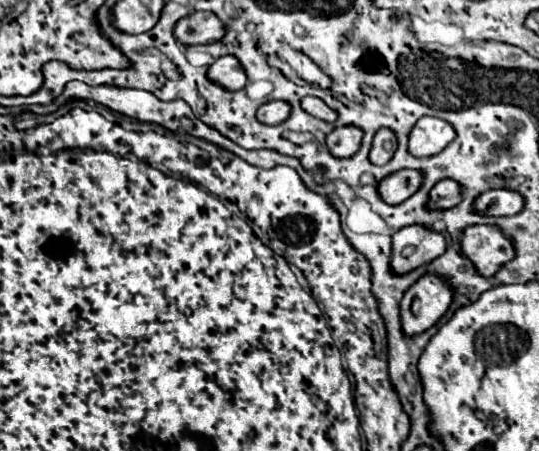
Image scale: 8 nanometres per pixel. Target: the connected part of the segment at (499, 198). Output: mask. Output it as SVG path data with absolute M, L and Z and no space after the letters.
M491 189L481 193L473 203L473 213L481 215L515 215L523 209L523 197L511 189Z

